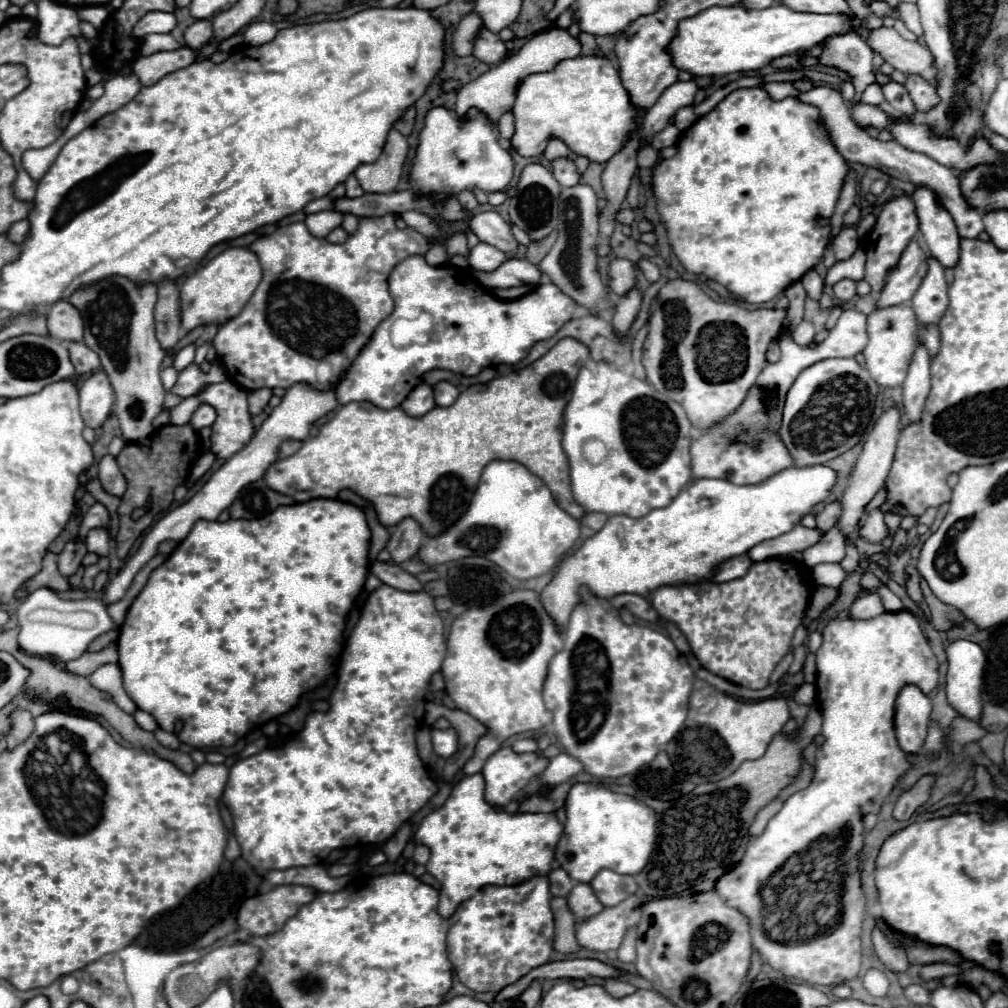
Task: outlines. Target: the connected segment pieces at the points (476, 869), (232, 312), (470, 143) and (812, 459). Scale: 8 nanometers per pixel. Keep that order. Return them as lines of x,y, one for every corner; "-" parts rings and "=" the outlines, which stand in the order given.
474,774
462,778
446,804
420,822
414,840
428,846
432,852
426,870
440,880
442,886
438,912
444,918
450,918
456,908
482,886
516,886
520,880
528,880
534,874
546,876
552,870
560,834
562,824
554,814
496,812
484,800
482,774
=
228,248
210,260
204,268
196,270
192,276
184,280
180,286
182,298
182,326
186,330
194,330
196,326
222,326
228,320
236,318
246,302
250,300
254,288
262,280
260,262
254,252
248,248
=
432,108
420,132
416,160
410,172
414,190
418,194
434,194
438,200
466,188
480,188
484,192
506,190
512,180
512,156
500,148
496,126
478,110
470,110
466,120
458,120
446,108
=
828,358
804,368
786,394
782,410
782,426
778,430
784,446
794,458
794,466
802,468
802,466
824,464
850,450
854,444
858,444
870,426
876,394
878,394
878,384
874,382
868,370
858,366
854,358

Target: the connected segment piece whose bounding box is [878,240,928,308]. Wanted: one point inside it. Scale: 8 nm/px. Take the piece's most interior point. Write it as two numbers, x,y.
905,279

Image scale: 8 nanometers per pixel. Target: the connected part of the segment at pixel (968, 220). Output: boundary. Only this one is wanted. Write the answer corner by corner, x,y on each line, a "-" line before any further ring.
816,86
816,88
808,90
808,92
802,92
802,96
798,96
798,98
802,102
806,102
806,104
816,106
820,110
820,114
822,114
822,118
826,122
826,128
828,128
828,132
832,136
832,142
836,144
838,152
848,162
860,162
860,164
878,168
878,170
882,170
884,174
888,174
892,178
912,182
916,188
930,188
936,194
936,198
940,200
940,204
954,218
958,234
962,238
978,238
978,234
984,230
982,212
970,212
970,208
966,208
966,204
962,204
962,196
958,196
958,176
954,174
952,168
948,168
944,164
938,164
934,158
930,158
930,156
926,156
922,152
908,150
902,144
898,144
896,140
882,142
878,138
870,138
866,134
866,130
856,126
856,122
852,120
850,104
844,102
844,98
840,96
838,90
832,90
832,88
826,88
826,86

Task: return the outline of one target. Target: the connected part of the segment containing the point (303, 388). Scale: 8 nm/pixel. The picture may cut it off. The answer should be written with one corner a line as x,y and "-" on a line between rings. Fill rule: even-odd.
298,382
298,384
290,386
290,388
286,390
286,394
282,396
282,402
272,410
272,414
270,414
270,416
264,420
264,424
256,430
256,434
252,436
252,440
250,440
240,452
236,452
232,458
228,458
228,460
210,476
210,480
208,480
186,504
174,508
172,512
168,512
166,516
162,516
162,518
154,524
154,528
146,534
146,538
144,538
140,550
138,550
134,556
130,556
130,558
126,560
124,568
116,574
116,578
112,578
112,580
106,584
106,588
104,588
104,602
106,602
106,604
112,604
112,602
120,600
120,598
126,594
128,586
132,584
132,578
134,578
136,572
156,554
156,548
158,548
160,542
164,542
164,540
182,542
182,540
188,536
188,532
190,532
190,528
194,526
196,520
216,520
218,514
220,514
222,510
226,510
226,508
236,500
238,492
240,492
246,484
260,480
260,478
266,474
268,466
272,466
272,464
278,460
278,450
280,450
282,442
286,442
286,440
306,440
308,434
310,434
310,426
312,426
318,418
326,416
328,412
332,412
332,410
336,410
336,408
340,406
340,404
338,404
338,398
336,398
336,388
338,388
338,382
332,384
328,390
316,390
316,388
312,388
310,384
306,384
306,382

